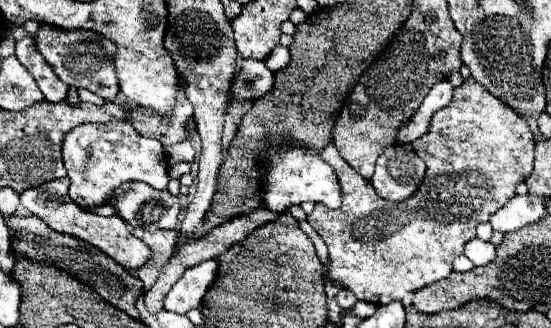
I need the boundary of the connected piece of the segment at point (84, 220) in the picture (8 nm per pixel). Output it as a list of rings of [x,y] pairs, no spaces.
[[[60,179],[60,181],[48,181],[40,187],[32,187],[28,191],[20,193],[20,203],[36,217],[42,217],[52,229],[60,231],[60,233],[68,233],[74,237],[80,237],[92,245],[96,245],[98,249],[102,249],[104,253],[108,253],[110,257],[114,257],[122,267],[126,269],[138,269],[142,267],[142,261],[150,257],[150,249],[148,245],[138,239],[136,235],[132,235],[132,231],[126,227],[124,221],[120,221],[120,217],[112,215],[112,217],[98,217],[92,215],[88,211],[82,211],[78,205],[74,205],[68,197],[68,179]]]

